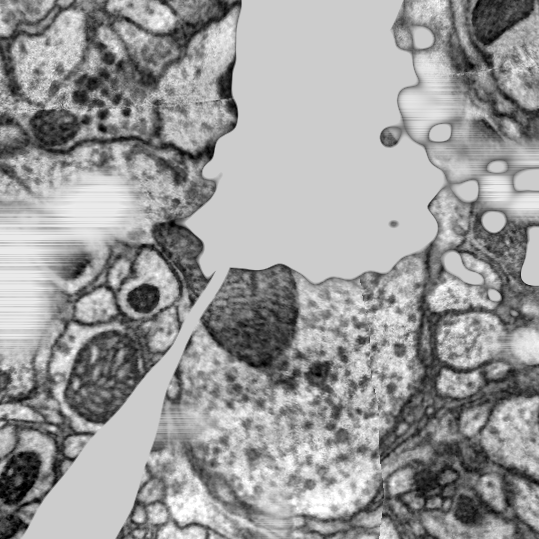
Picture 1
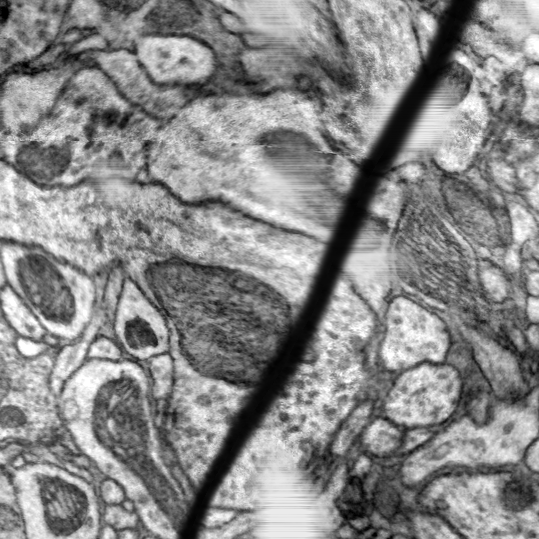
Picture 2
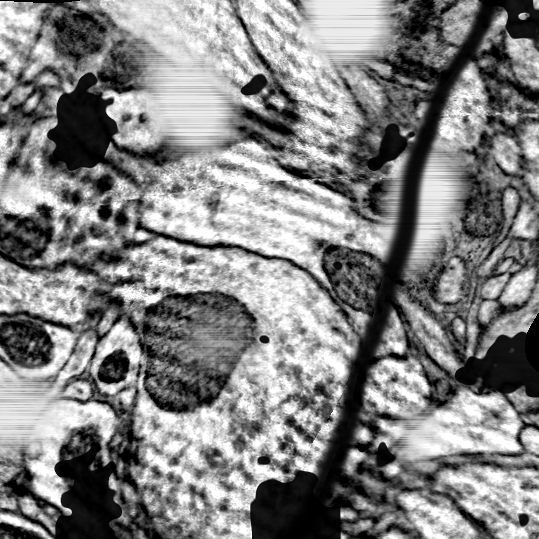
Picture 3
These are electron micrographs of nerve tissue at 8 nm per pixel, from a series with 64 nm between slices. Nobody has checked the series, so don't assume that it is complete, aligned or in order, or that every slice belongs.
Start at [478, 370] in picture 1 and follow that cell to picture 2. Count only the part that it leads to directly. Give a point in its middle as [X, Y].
[379, 437]

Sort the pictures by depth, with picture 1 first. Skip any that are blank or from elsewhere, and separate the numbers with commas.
1, 2, 3

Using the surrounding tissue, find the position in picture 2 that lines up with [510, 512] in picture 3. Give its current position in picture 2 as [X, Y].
[500, 533]

